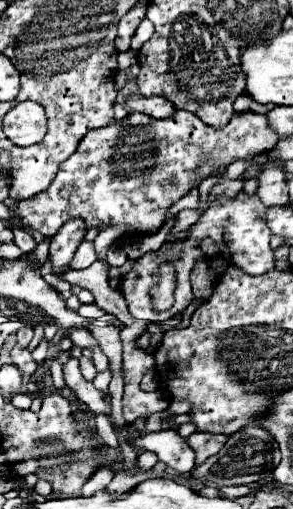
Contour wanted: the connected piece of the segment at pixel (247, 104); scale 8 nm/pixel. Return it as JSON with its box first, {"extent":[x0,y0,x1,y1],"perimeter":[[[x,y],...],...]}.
{"extent":[235,93,269,115],"perimeter":[[[243,93],[243,95],[237,97],[237,101],[235,101],[235,113],[247,113],[247,111],[265,115],[265,113],[269,113],[269,107],[267,107],[267,105],[257,105],[251,97],[245,97],[245,93]]]}

